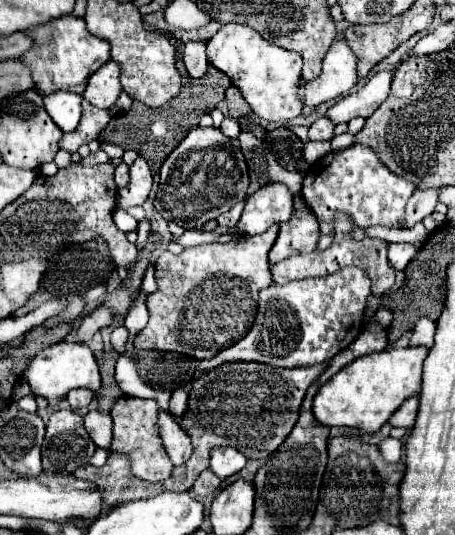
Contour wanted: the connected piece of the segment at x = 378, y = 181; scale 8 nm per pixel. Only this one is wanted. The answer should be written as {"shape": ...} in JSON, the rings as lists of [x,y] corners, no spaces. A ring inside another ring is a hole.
{"shape":[[[352,144],[340,152],[330,152],[328,158],[318,160],[310,168],[312,170],[302,184],[302,196],[320,224],[318,250],[326,250],[332,242],[332,214],[350,214],[358,228],[376,224],[398,228],[402,224],[406,202],[416,190],[412,182],[392,174],[382,162],[378,162],[372,148],[360,144]]]}

